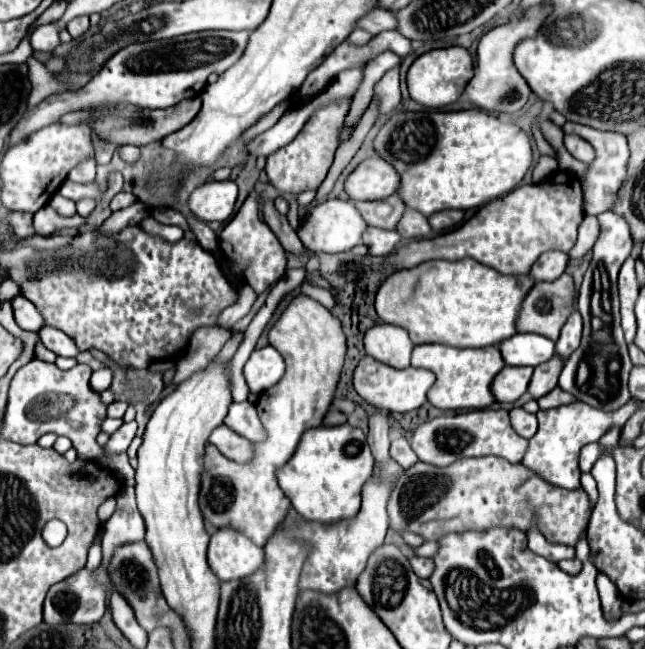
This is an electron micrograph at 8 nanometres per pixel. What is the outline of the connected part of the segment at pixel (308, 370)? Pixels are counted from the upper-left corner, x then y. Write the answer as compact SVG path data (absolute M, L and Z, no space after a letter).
M304 294L296 296L288 304L288 308L282 312L278 322L270 328L268 340L284 356L286 374L282 376L282 380L276 386L264 390L258 396L258 402L256 402L260 422L262 422L262 426L266 430L266 440L262 440L260 444L254 444L254 456L246 464L238 464L238 462L226 458L216 446L206 444L204 472L202 472L202 486L200 486L200 500L198 500L204 520L212 522L216 528L232 528L236 532L242 532L256 546L264 546L264 542L268 542L268 538L272 538L274 530L278 530L278 526L284 522L284 518L286 518L286 514L288 514L288 510L292 506L288 502L286 494L278 486L276 472L296 452L296 446L298 446L306 426L308 426L308 430L322 426L322 420L328 414L330 404L334 400L334 392L338 388L340 372L342 372L346 350L348 350L346 334L342 332L340 320L336 316L332 316L332 312L326 310L320 302L316 302L316 300L312 300L312 298L304 296Z

